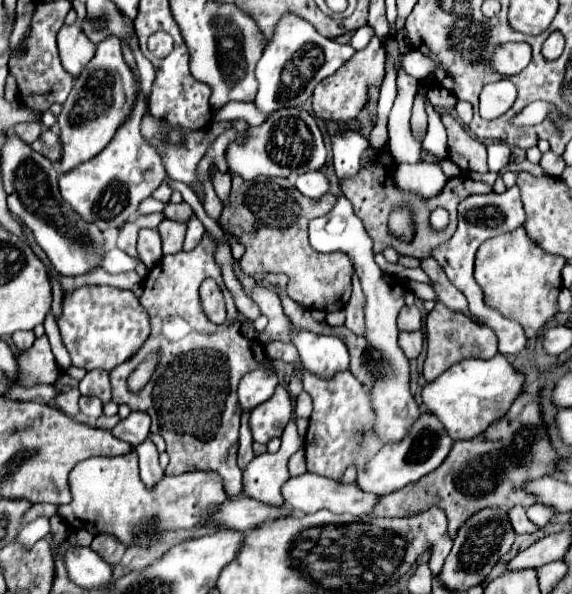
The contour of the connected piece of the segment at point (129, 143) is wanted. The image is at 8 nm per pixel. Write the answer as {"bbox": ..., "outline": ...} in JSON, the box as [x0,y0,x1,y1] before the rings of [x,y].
{"bbox":[58,42,166,232],"outline":[[[122,42],[122,50],[124,50],[124,58],[126,58],[128,66],[132,68],[136,82],[138,82],[136,102],[134,102],[128,118],[116,130],[110,144],[98,156],[94,156],[90,162],[84,162],[78,168],[62,174],[60,182],[58,182],[60,194],[72,206],[72,210],[78,212],[86,222],[94,222],[102,232],[108,228],[124,226],[124,222],[132,214],[136,214],[138,204],[142,200],[146,200],[148,196],[152,196],[152,192],[166,178],[166,168],[164,168],[164,162],[162,162],[158,150],[140,132],[142,118],[148,112],[148,102],[146,102],[142,88],[140,88],[140,76],[138,76],[136,60],[134,60],[132,50],[126,42]]]}

